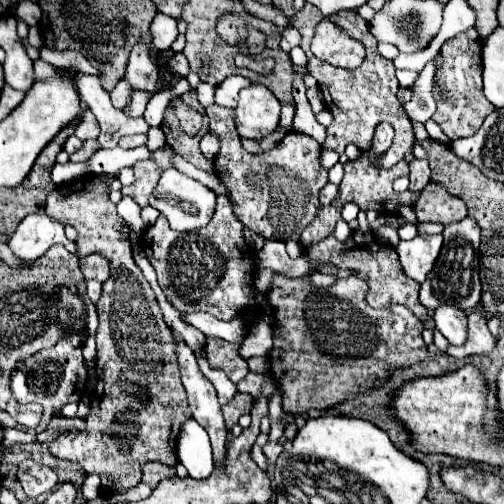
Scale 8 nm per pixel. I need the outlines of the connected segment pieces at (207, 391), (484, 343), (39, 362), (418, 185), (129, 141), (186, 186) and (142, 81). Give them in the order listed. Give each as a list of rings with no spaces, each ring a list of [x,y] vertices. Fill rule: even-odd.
[[[177,343],[177,355],[179,355],[179,367],[181,367],[181,381],[183,387],[187,391],[187,399],[189,399],[189,407],[193,411],[193,419],[209,433],[211,437],[211,445],[213,445],[213,457],[215,457],[215,465],[223,467],[225,457],[227,457],[227,427],[225,427],[225,419],[223,419],[223,411],[221,405],[217,401],[217,391],[213,387],[213,383],[199,371],[195,353],[185,345],[185,343]]]
[[[471,311],[467,315],[467,323],[469,323],[467,341],[461,346],[449,345],[449,349],[447,349],[447,353],[457,359],[477,355],[477,353],[489,353],[495,347],[495,337],[489,333],[487,319],[483,313]]]
[[[65,331],[65,335],[53,347],[23,359],[9,375],[11,393],[19,403],[39,403],[43,407],[43,427],[49,425],[53,411],[63,409],[63,405],[71,401],[79,401],[83,395],[89,377],[83,359],[83,339],[83,331]]]
[[[413,159],[413,161],[409,163],[409,169],[411,169],[411,173],[409,173],[411,189],[413,189],[413,191],[421,191],[421,189],[431,181],[431,179],[429,179],[429,175],[431,175],[429,161],[427,161],[427,159]]]
[[[127,135],[127,137],[123,137],[123,139],[119,141],[119,147],[121,147],[121,149],[135,149],[135,147],[145,145],[145,141],[147,141],[145,135]]]
[[[169,167],[169,169],[163,171],[159,185],[153,191],[151,207],[165,213],[173,231],[195,231],[195,229],[201,229],[209,223],[209,217],[215,211],[215,193],[211,189],[207,189],[205,185],[201,185],[199,181],[195,181],[195,179],[187,177],[185,173],[177,171],[175,167]],[[179,203],[189,203],[191,207],[179,207]]]
[[[137,43],[137,47],[133,47],[123,79],[131,85],[131,91],[149,91],[149,95],[157,93],[159,67],[151,63],[145,43]]]

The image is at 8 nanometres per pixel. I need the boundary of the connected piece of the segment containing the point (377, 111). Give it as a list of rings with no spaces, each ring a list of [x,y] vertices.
[[[305,3],[305,7],[295,15],[293,27],[301,33],[301,49],[307,55],[309,73],[317,79],[317,83],[319,83],[319,87],[323,91],[325,105],[327,105],[327,89],[329,89],[331,105],[327,105],[327,109],[333,113],[335,121],[333,121],[333,125],[327,127],[325,147],[327,149],[333,149],[337,153],[343,153],[347,143],[355,143],[361,151],[367,151],[369,145],[371,145],[371,139],[373,139],[376,126],[381,121],[387,121],[395,129],[395,139],[393,139],[393,145],[389,147],[389,151],[379,159],[379,165],[381,167],[393,167],[397,161],[403,159],[405,153],[411,153],[413,141],[415,141],[415,133],[413,133],[413,127],[411,127],[411,119],[407,117],[405,109],[397,101],[399,83],[397,83],[397,77],[395,77],[395,67],[393,67],[393,63],[389,59],[385,59],[385,57],[381,57],[377,53],[377,39],[373,39],[369,27],[367,27],[367,21],[363,17],[359,17],[357,11],[339,11],[337,15],[331,15],[329,21],[333,21],[337,27],[345,29],[351,39],[361,41],[365,45],[365,49],[367,49],[365,61],[357,69],[347,71],[347,69],[333,67],[333,65],[325,63],[321,59],[317,59],[311,53],[309,45],[311,45],[311,39],[315,35],[315,29],[317,29],[319,21],[322,21],[324,18],[322,13],[317,11],[317,7]]]

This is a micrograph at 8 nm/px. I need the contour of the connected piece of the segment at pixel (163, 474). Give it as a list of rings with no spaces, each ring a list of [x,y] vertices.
[[[147,463],[143,467],[143,483],[147,483],[149,487],[157,487],[159,481],[167,479],[167,477],[173,477],[175,475],[175,469],[169,467],[169,465],[163,465],[163,463]]]

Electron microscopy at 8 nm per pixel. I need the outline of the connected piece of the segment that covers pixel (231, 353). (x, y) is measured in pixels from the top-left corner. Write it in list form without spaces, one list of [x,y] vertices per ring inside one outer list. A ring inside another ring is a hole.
[[[209,337],[207,345],[205,345],[205,355],[207,361],[213,369],[221,369],[225,371],[225,375],[237,385],[247,373],[247,361],[239,355],[241,343],[227,343],[219,337]]]

